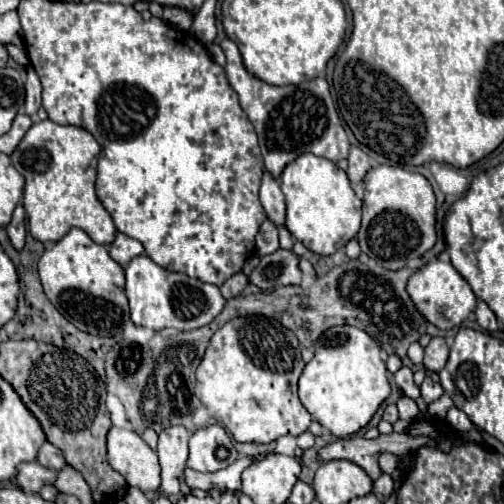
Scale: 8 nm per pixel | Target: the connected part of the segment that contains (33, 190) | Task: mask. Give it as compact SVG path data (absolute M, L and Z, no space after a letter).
M50 119L38 121L30 127L30 131L24 135L16 151L12 153L12 165L18 169L18 173L26 179L24 187L24 207L28 213L30 223L30 235L42 243L46 241L58 241L70 231L72 227L78 227L88 233L88 237L98 245L110 245L116 237L116 225L110 217L110 213L104 209L96 195L96 163L100 155L98 141L82 127L70 127L70 125L58 125Z

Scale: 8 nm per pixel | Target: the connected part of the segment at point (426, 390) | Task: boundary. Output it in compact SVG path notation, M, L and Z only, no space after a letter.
M426 377L424 383L422 383L422 387L420 387L420 393L426 399L426 403L432 403L434 399L438 399L444 393L444 389L438 383L434 383L430 377Z

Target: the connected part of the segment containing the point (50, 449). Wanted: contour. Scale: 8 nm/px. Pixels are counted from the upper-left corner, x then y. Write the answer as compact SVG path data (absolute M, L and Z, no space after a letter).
M44 443L40 447L40 453L38 453L38 459L36 459L40 465L44 467L52 467L52 469L62 469L66 467L66 459L62 455L62 451L58 451L58 447L54 447L52 443Z

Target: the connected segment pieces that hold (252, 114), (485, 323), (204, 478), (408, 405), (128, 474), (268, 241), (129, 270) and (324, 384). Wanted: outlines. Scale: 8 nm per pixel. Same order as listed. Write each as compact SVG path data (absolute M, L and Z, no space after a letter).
M224 39L220 47L226 53L226 77L234 91L240 97L242 109L248 113L250 123L254 125L264 157L264 167L270 171L274 179L280 177L284 167L294 161L300 153L314 153L320 157L326 157L330 161L340 161L342 157L348 157L348 135L340 123L340 117L336 113L334 101L330 97L328 81L324 77L316 77L312 81L304 81L300 85L284 85L274 87L258 77L250 75L242 63L242 55L232 39Z
M478 301L478 307L476 307L476 321L480 323L482 329L486 329L486 331L490 331L490 333L500 329L496 315L490 311L490 307L488 307L484 301Z
M242 457L242 459L236 459L230 467L222 469L222 471L214 471L214 473L198 473L198 471L186 469L184 479L186 479L186 485L190 489L196 487L196 489L202 489L202 491L216 489L216 491L236 493L236 491L241 490L242 471L254 461L256 461L254 457Z
M398 399L398 409L400 409L400 419L406 419L406 421L412 421L418 417L418 405L414 399Z
M110 427L106 435L108 463L140 491L156 491L160 487L158 455L130 429Z
M264 221L260 225L260 231L256 235L256 253L262 257L262 255L268 255L268 253L274 253L278 249L278 229L272 221Z
M148 255L134 257L126 267L126 297L130 301L130 315L136 325L160 331L174 327L178 331L190 331L208 325L222 309L226 299L212 283L204 283L184 273L172 273L156 265Z
M330 327L314 343L314 357L300 375L298 395L308 413L332 435L354 435L368 425L390 395L390 381L380 357L380 345L358 327Z

